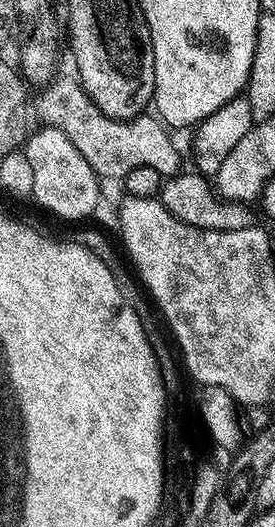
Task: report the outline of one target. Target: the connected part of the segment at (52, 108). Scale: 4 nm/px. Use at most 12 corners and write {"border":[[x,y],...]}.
{"border":[[77,78],[37,92],[99,178],[140,166],[179,172],[178,149],[155,116],[110,118]]}

